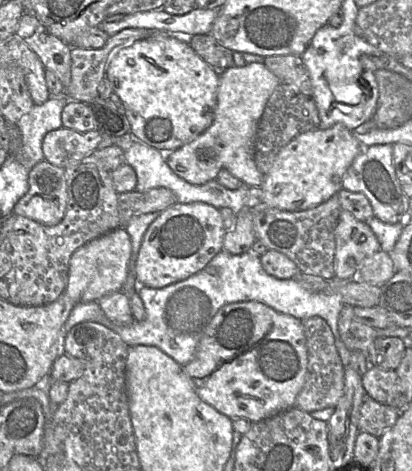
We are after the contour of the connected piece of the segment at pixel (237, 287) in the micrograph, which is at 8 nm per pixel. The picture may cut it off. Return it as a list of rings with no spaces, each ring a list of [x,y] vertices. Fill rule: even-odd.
[[[221,250],[202,270],[189,278],[163,288],[139,285],[138,294],[146,312],[143,321],[134,321],[128,326],[118,325],[107,318],[97,301],[78,303],[74,305],[64,324],[63,339],[73,326],[84,321],[95,321],[117,333],[128,346],[155,346],[184,366],[194,358],[205,328],[222,306],[235,302],[257,301],[299,320],[313,316],[323,318],[332,330],[344,368],[351,360],[351,352],[341,340],[338,330],[338,318],[344,304],[342,296],[309,291],[295,279],[277,279],[265,272],[260,256],[251,251],[234,255]]]

